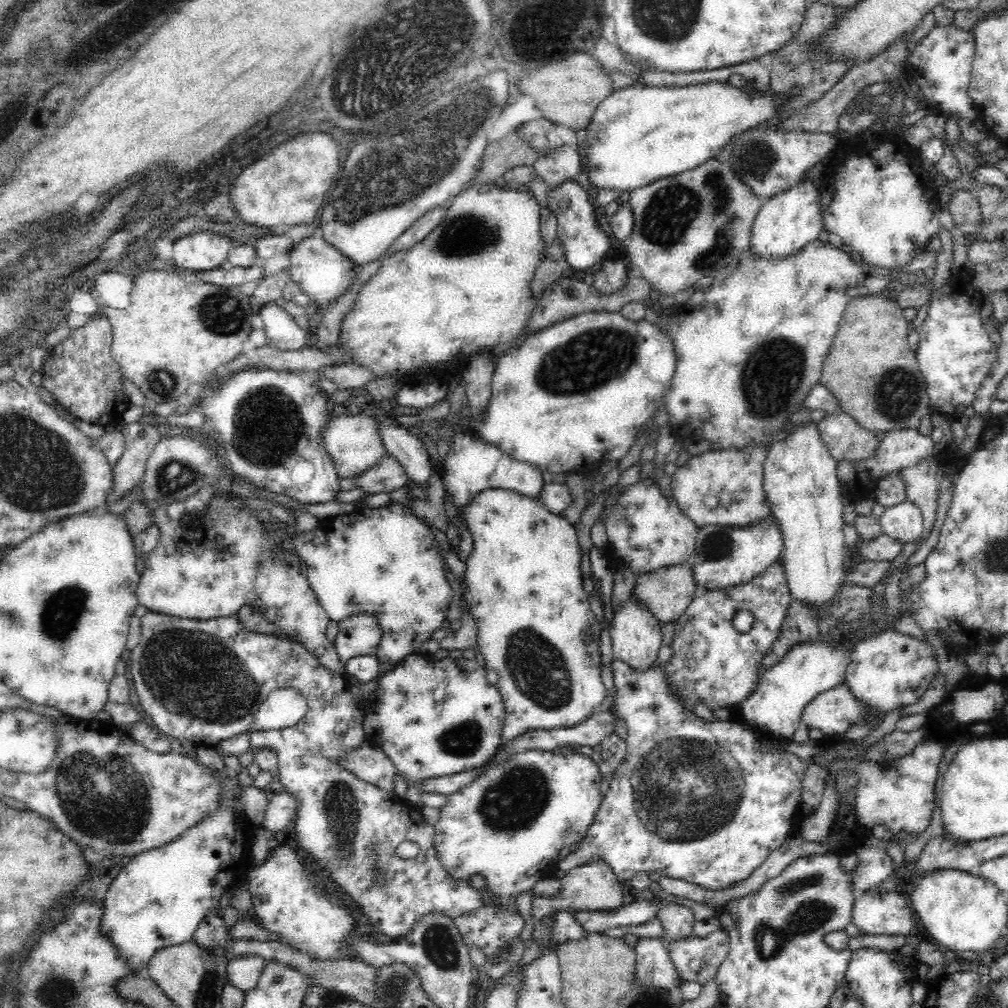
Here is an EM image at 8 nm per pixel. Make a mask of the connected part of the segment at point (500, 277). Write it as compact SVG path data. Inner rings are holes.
M490 183L490 186L488 184L472 184L464 188L460 194L452 199L452 202L452 206L448 208L448 214L442 220L442 224L436 230L430 232L422 242L418 242L408 250L400 250L384 259L378 271L362 285L362 290L358 293L358 300L354 302L352 310L345 315L341 322L337 342L341 344L343 350L347 350L349 362L356 366L360 364L365 365L365 368L373 369L377 378L398 376L400 373L404 373L406 382L403 382L403 384L430 378L451 382L454 380L455 373L460 372L461 360L468 358L472 352L478 352L480 348L490 348L491 350L502 342L514 342L522 332L522 328L526 326L530 314L534 313L536 309L537 302L535 302L535 297L530 291L530 280L532 280L532 274L542 260L545 245L542 241L540 229L541 206L534 194L530 191L500 190L500 186L492 186L492 183ZM408 371L412 371L412 376L407 376Z

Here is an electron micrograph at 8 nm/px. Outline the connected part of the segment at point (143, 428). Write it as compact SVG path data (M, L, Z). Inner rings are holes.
M145 421L122 425L120 431L125 438L125 450L113 466L113 487L104 509L115 499L126 496L143 480L147 458L165 434L160 428L146 424Z

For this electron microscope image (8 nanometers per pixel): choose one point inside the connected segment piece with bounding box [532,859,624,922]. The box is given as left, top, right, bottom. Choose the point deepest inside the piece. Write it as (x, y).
(593, 887)

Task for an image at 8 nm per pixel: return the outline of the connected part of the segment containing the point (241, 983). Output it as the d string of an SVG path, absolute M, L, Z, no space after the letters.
M236 956L227 964L227 980L242 992L254 988L266 964L261 956Z

